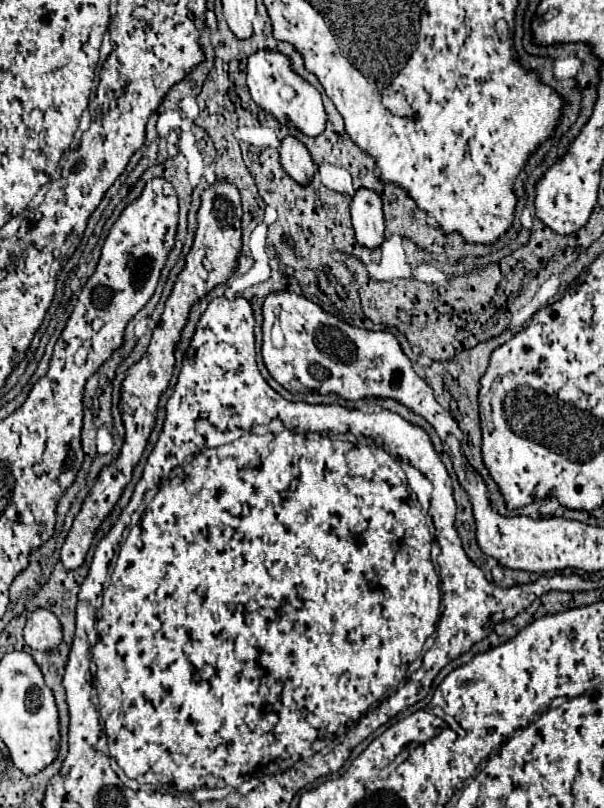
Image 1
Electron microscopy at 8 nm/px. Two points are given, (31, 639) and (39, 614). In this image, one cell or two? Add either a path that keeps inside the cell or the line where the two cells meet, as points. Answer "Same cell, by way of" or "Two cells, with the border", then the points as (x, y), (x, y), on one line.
Same cell, by way of (40, 627)

